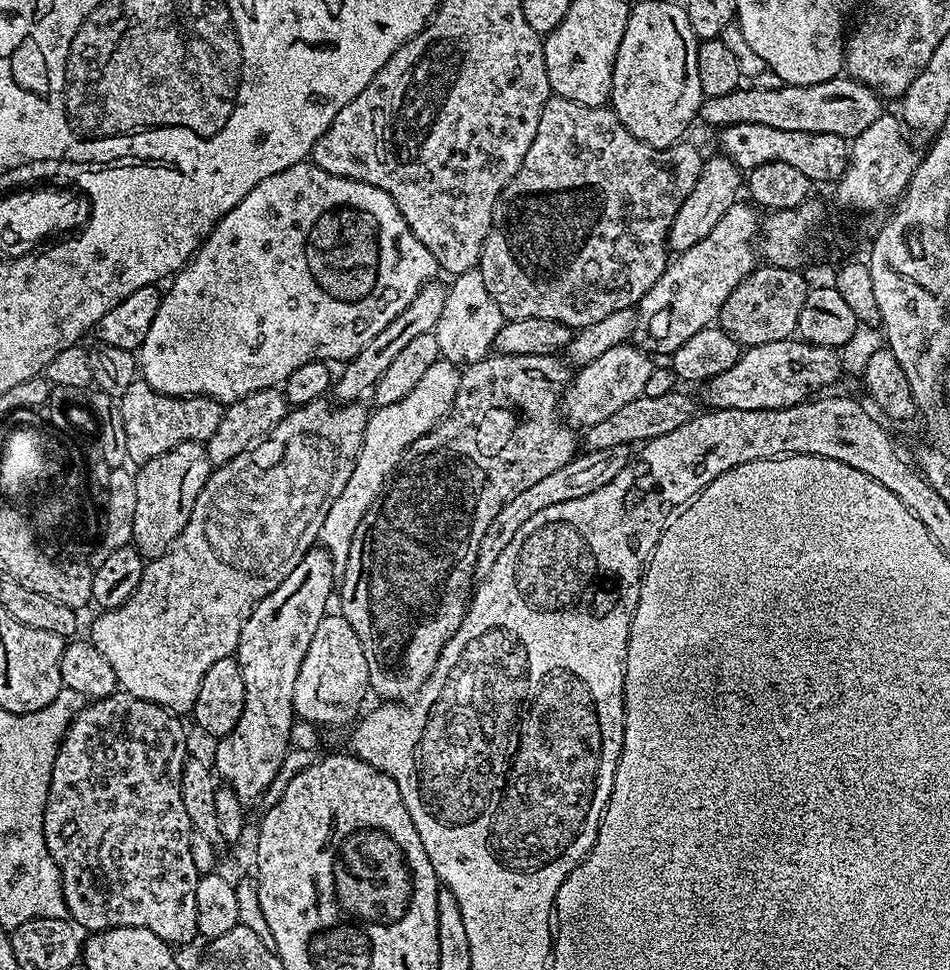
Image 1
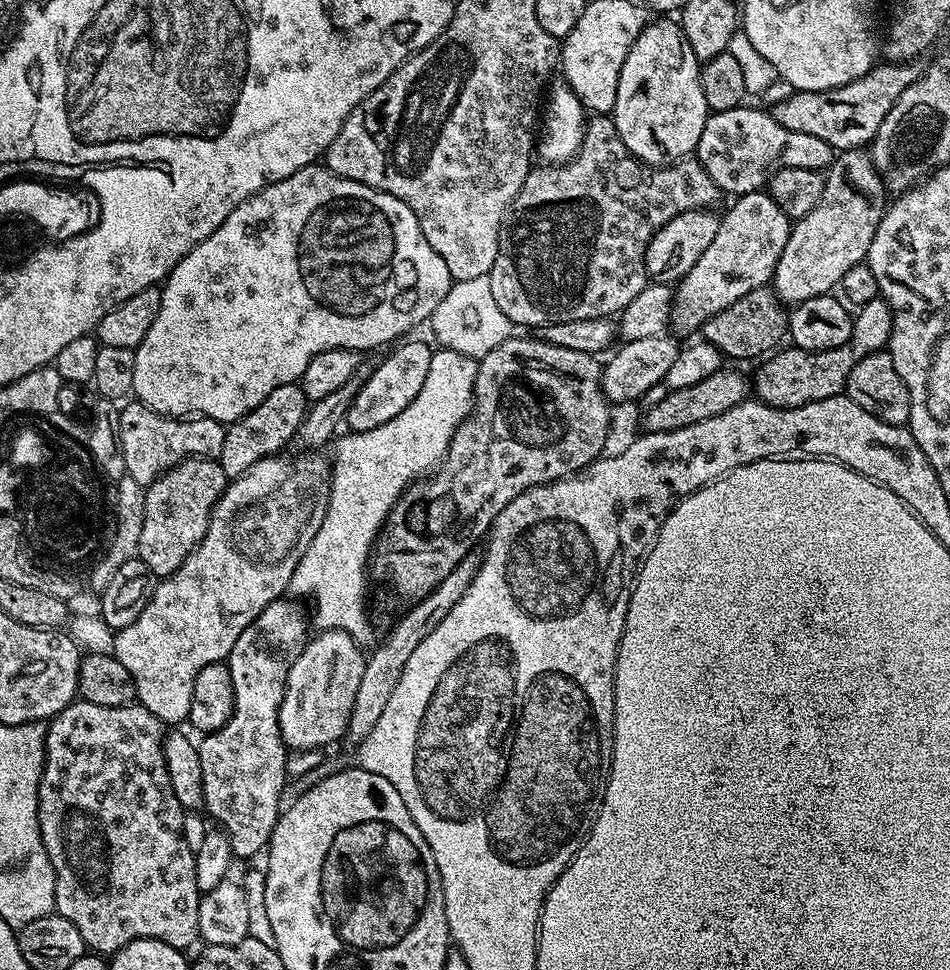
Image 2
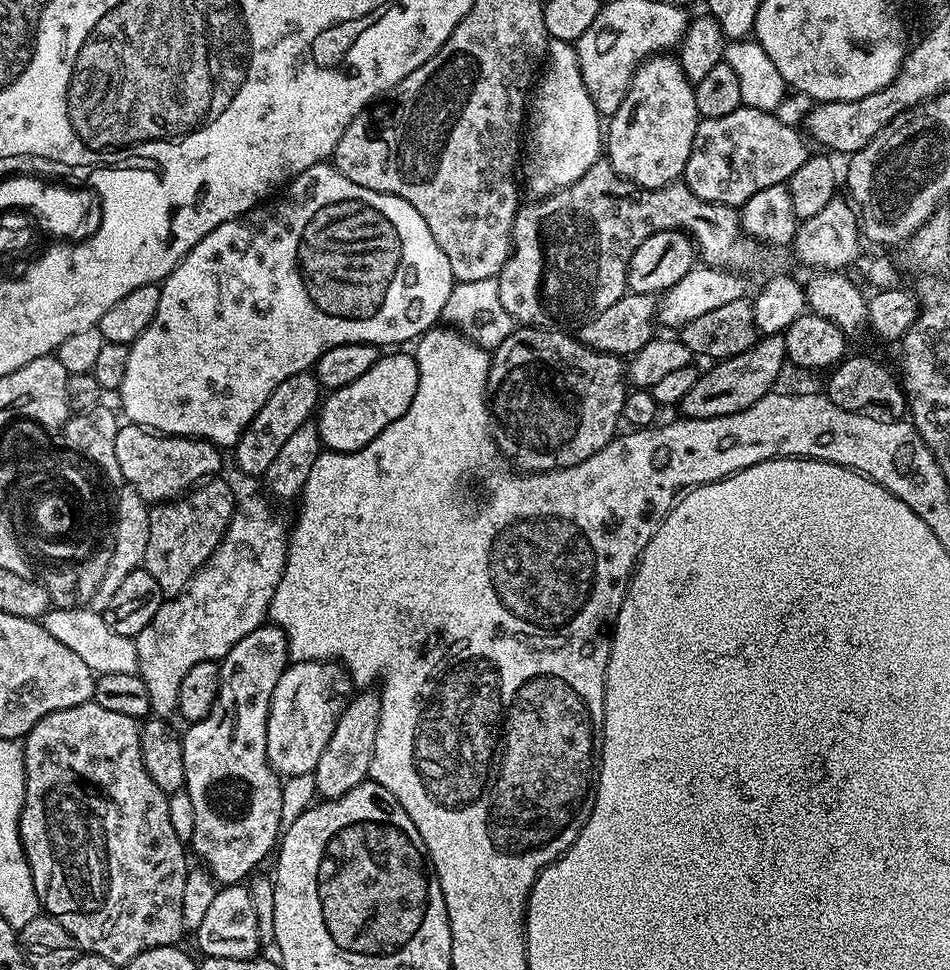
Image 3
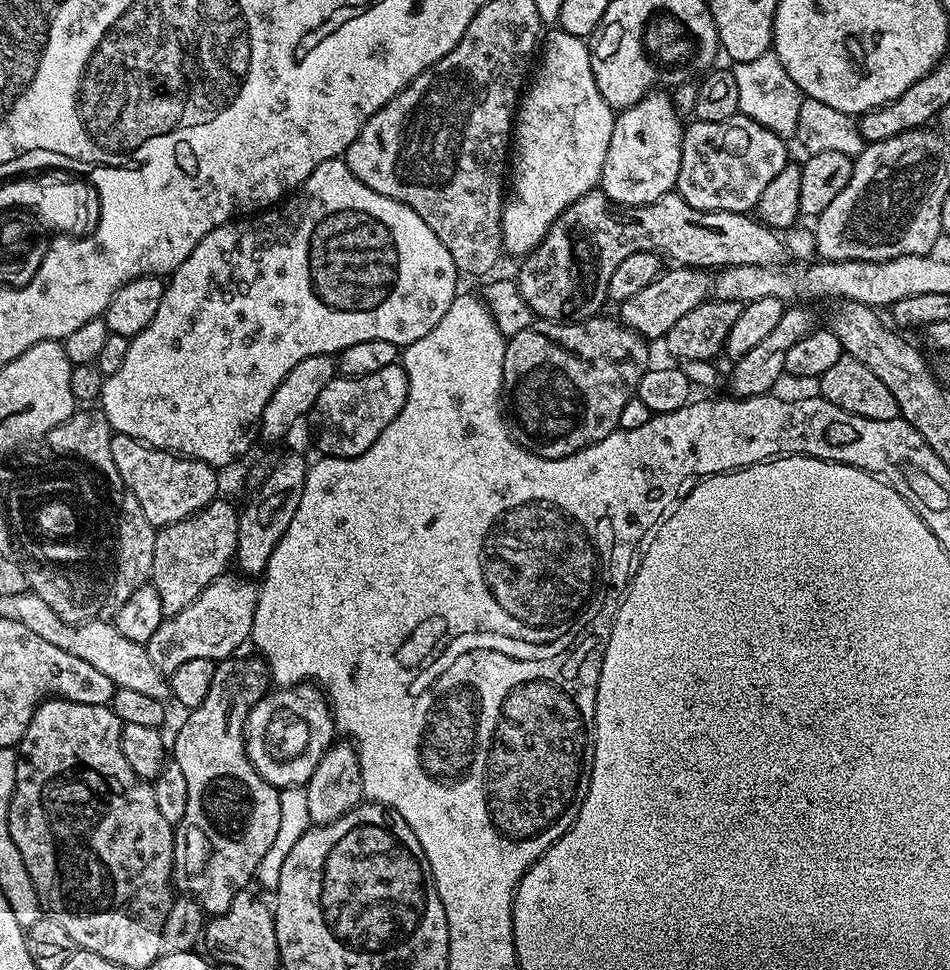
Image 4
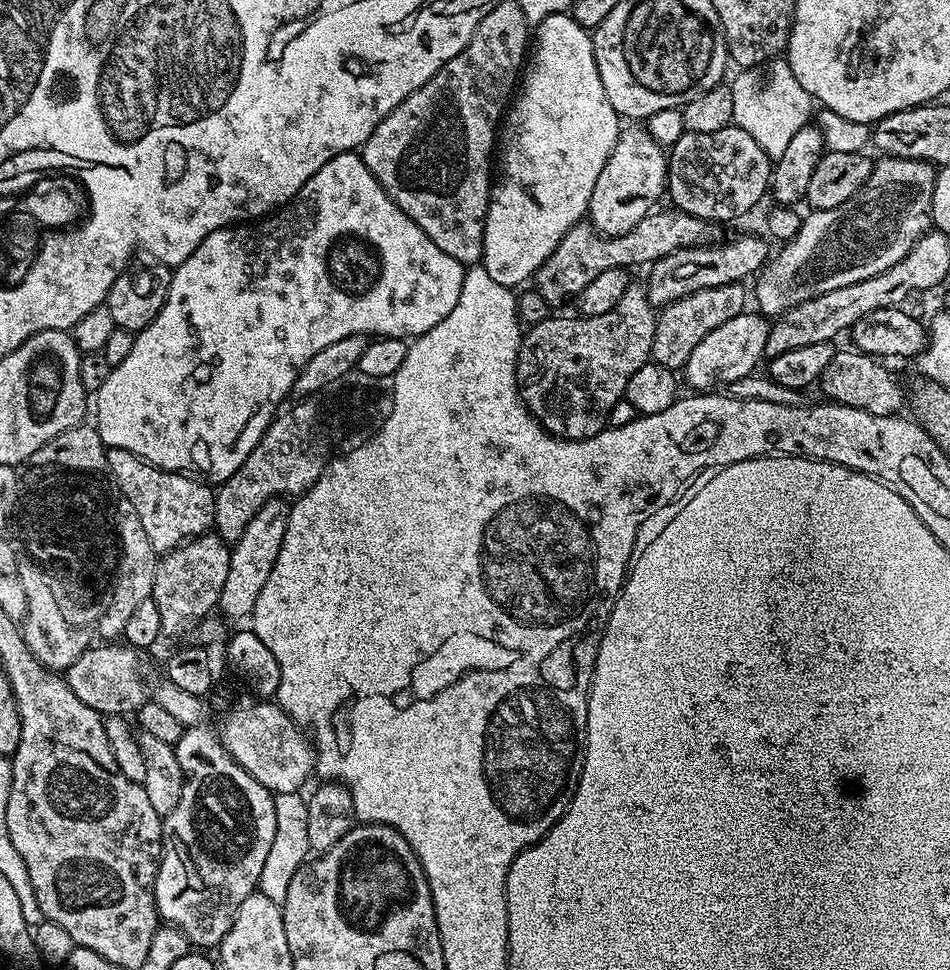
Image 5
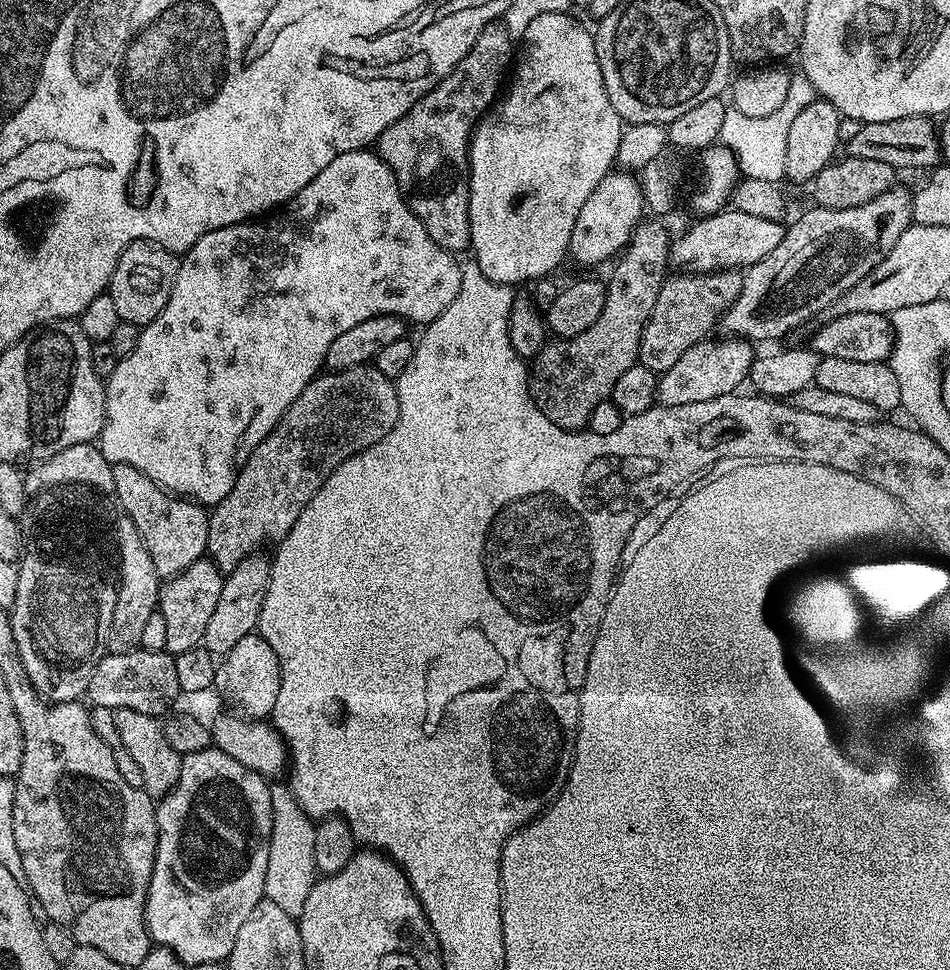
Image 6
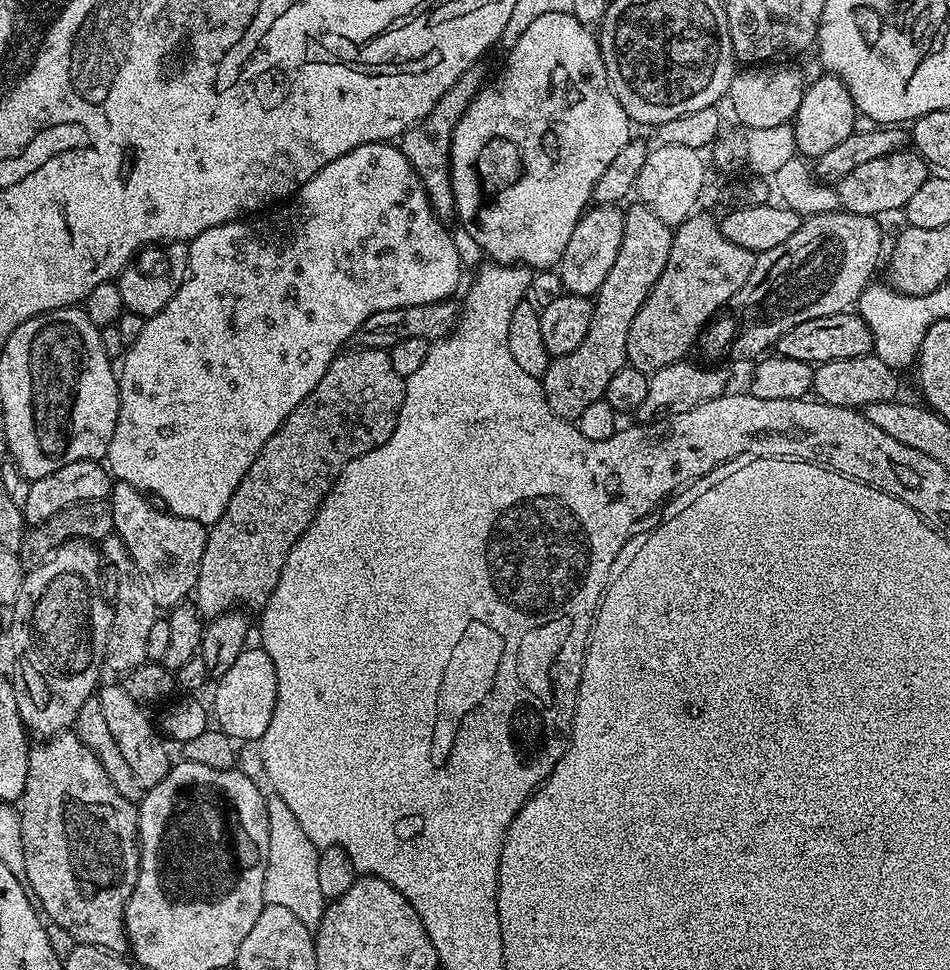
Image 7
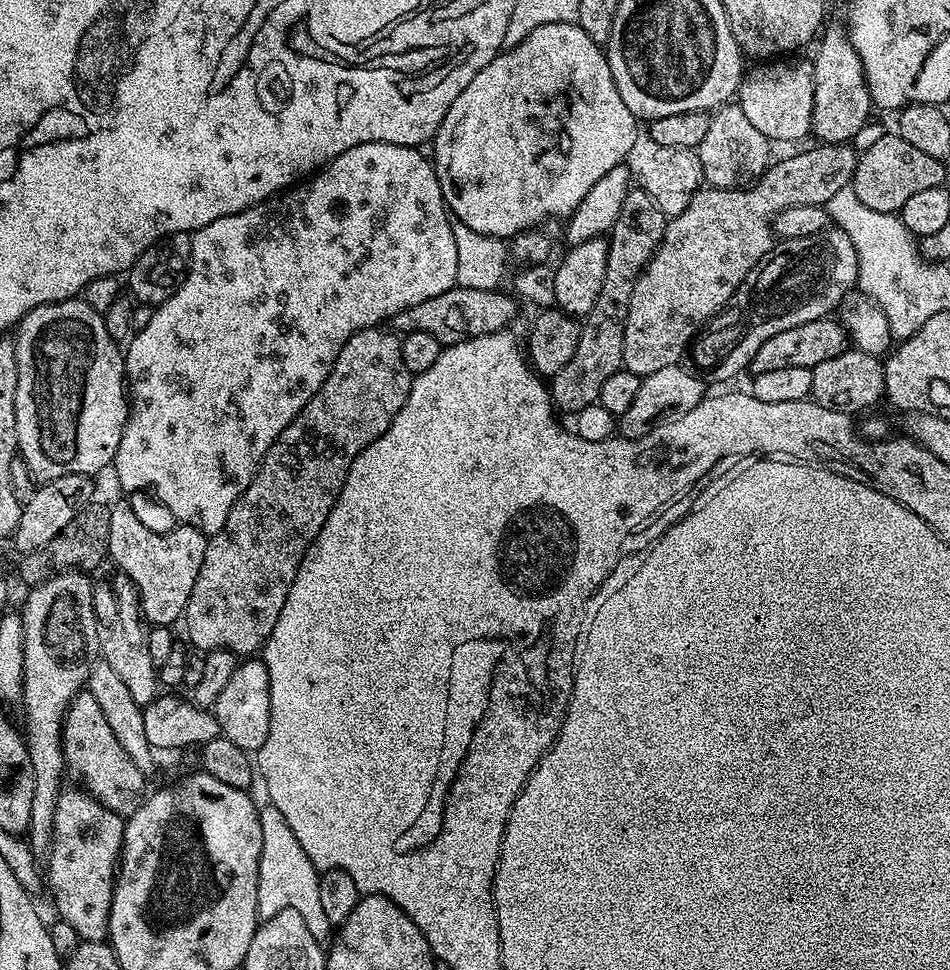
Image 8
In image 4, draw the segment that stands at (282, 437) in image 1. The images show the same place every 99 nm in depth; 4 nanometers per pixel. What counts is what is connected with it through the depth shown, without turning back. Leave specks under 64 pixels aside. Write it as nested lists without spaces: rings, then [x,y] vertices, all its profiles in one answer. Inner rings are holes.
[[[243,575],[219,576],[186,606],[186,610],[167,617],[158,630],[154,630],[154,638],[146,645],[150,662],[154,662],[158,670],[170,674],[178,670],[182,662],[190,662],[193,658],[210,658],[217,662],[229,659],[237,651],[235,648],[251,637],[257,591],[257,585]]]

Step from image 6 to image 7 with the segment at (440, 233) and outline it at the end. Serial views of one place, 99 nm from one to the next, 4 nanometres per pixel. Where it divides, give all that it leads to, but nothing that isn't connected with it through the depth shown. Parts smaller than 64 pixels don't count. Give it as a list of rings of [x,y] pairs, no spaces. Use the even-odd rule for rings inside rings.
[[[479,67],[468,68],[466,74],[462,74],[462,78],[458,78],[458,82],[454,82],[454,86],[450,86],[450,90],[442,94],[442,98],[438,98],[438,106],[434,106],[434,110],[430,110],[430,114],[426,114],[426,118],[419,124],[407,128],[398,140],[400,152],[406,154],[410,166],[414,166],[418,178],[428,191],[428,201],[431,202],[436,215],[441,218],[451,217],[456,210],[452,189],[452,163],[448,155],[454,126],[458,126],[458,118],[462,118],[466,106],[470,106],[471,100],[478,95],[485,83],[486,76],[480,71]]]

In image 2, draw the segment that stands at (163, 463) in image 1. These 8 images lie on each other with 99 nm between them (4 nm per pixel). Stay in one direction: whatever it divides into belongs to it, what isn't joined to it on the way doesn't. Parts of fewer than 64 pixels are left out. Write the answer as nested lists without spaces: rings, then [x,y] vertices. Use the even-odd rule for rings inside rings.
[[[192,456],[181,464],[175,464],[169,472],[163,472],[153,484],[145,487],[146,518],[142,518],[142,538],[138,538],[138,559],[146,562],[153,577],[174,574],[174,570],[178,570],[178,566],[182,566],[186,557],[200,545],[208,529],[208,520],[212,517],[212,507],[220,500],[229,483],[230,477],[222,470],[219,459]]]

